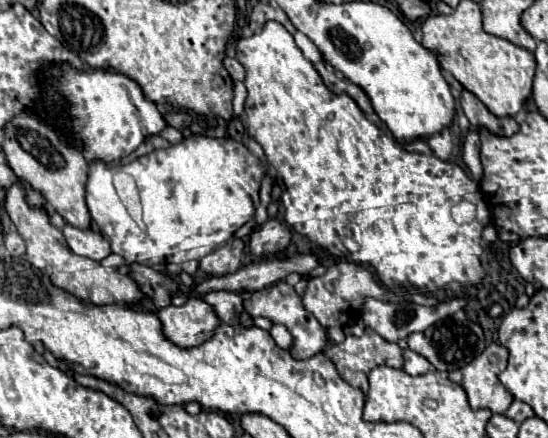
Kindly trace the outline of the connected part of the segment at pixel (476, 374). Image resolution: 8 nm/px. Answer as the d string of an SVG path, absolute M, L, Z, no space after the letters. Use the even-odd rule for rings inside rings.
M490 344L468 366L450 372L448 378L466 390L472 410L488 408L492 414L506 414L514 400L498 380L498 372L506 368L506 360L506 348L500 344Z

